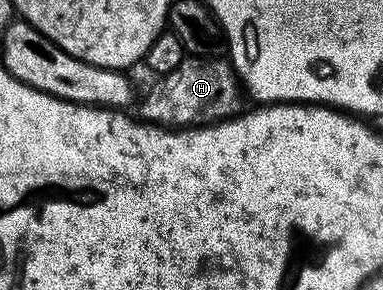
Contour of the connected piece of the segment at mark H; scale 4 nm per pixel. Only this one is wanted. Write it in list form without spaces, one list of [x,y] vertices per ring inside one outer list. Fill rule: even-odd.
[[[187,58],[171,74],[156,79],[139,106],[138,117],[146,123],[168,128],[202,127],[232,119],[244,111],[245,99],[232,63],[222,60]]]

